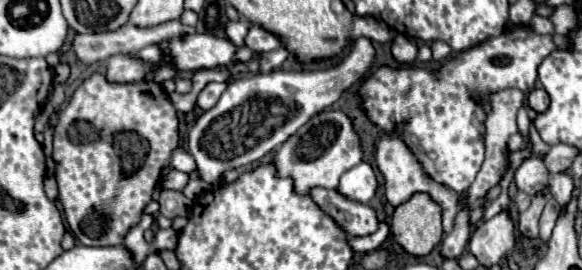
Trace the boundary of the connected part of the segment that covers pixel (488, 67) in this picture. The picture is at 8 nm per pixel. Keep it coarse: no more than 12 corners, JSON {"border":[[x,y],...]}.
{"border":[[508,26],[438,70],[380,66],[358,96],[464,198],[482,102],[530,92],[552,34]]}

